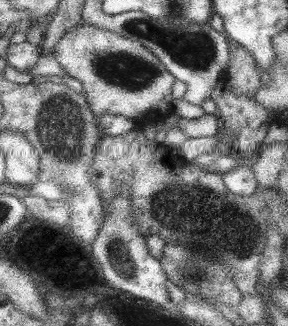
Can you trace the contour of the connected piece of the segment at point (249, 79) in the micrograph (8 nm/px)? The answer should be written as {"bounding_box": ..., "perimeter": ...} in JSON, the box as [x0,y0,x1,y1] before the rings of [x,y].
{"bounding_box":[224,40,260,98],"perimeter":[[[227,40],[229,58],[224,73],[228,76],[230,89],[239,97],[253,98],[260,85],[260,74],[250,54],[236,42]]]}

